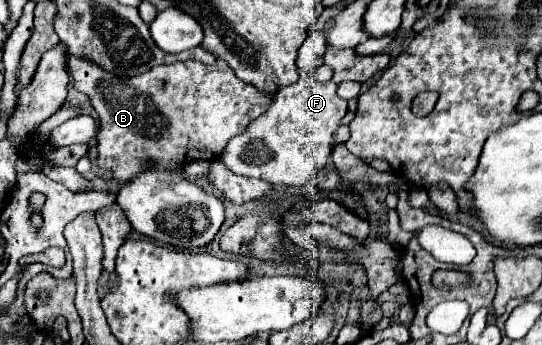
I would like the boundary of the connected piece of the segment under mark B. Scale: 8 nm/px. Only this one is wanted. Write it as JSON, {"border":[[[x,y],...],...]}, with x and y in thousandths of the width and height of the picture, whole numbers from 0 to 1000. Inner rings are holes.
{"border":[[[124,151],[124,209],[135,226],[135,249],[153,267],[183,336],[179,388],[179,481],[201,493],[205,510],[223,533],[242,522],[264,487],[264,458],[290,458],[301,481],[338,481],[341,470],[378,458],[397,464],[411,441],[423,400],[445,388],[459,354],[482,336],[500,284],[478,272],[470,249],[445,238],[415,174],[397,174],[393,191],[378,191],[356,174],[323,180],[315,191],[290,191],[268,214],[245,226],[216,226],[161,168],[146,168]]]}

